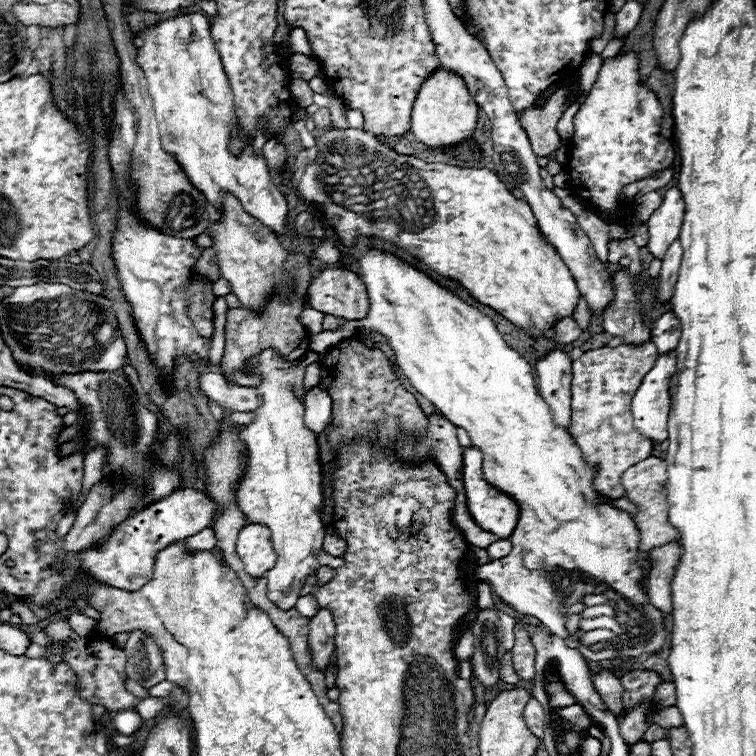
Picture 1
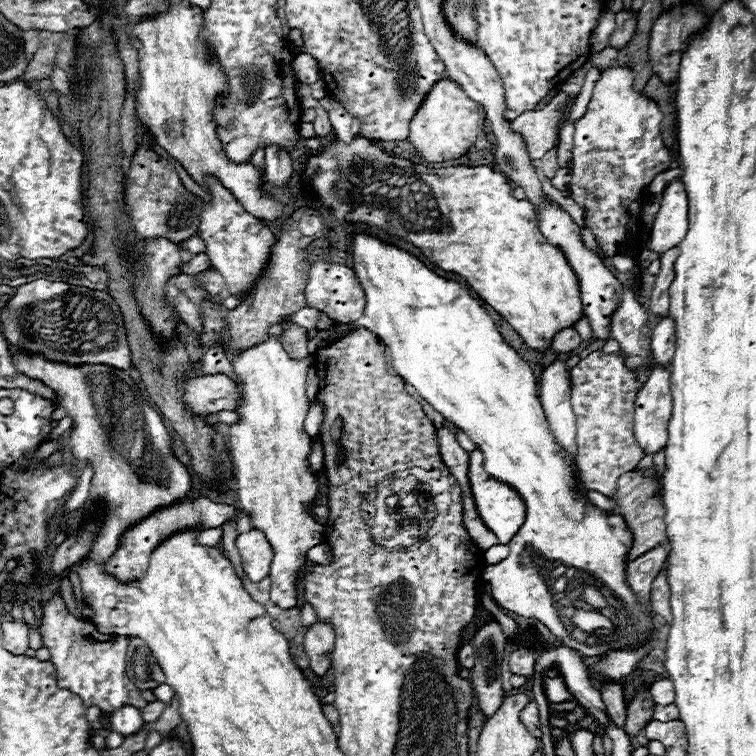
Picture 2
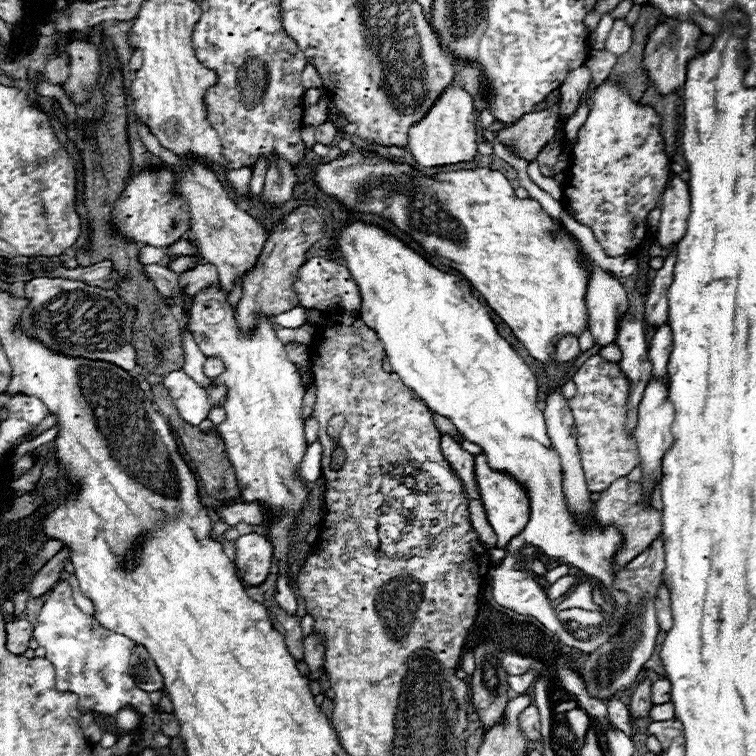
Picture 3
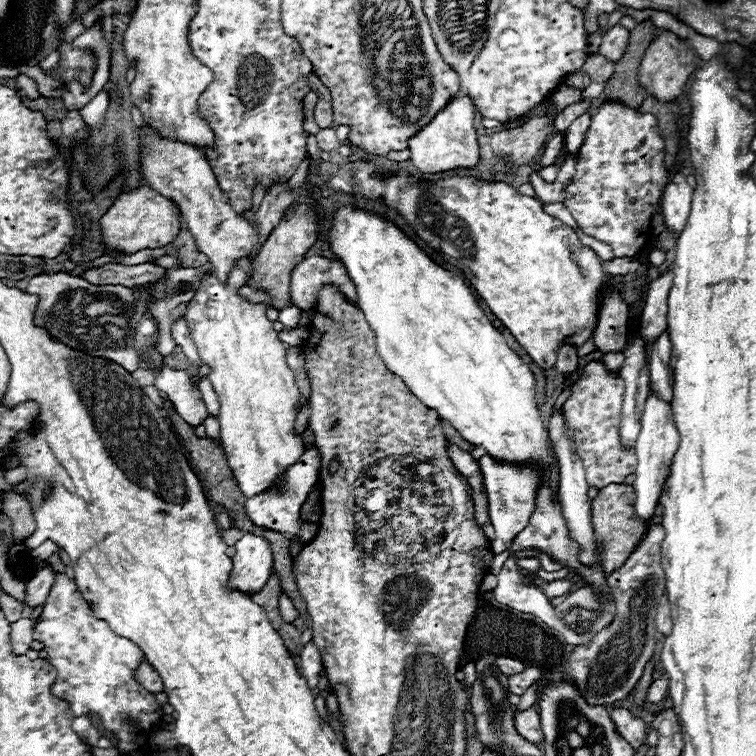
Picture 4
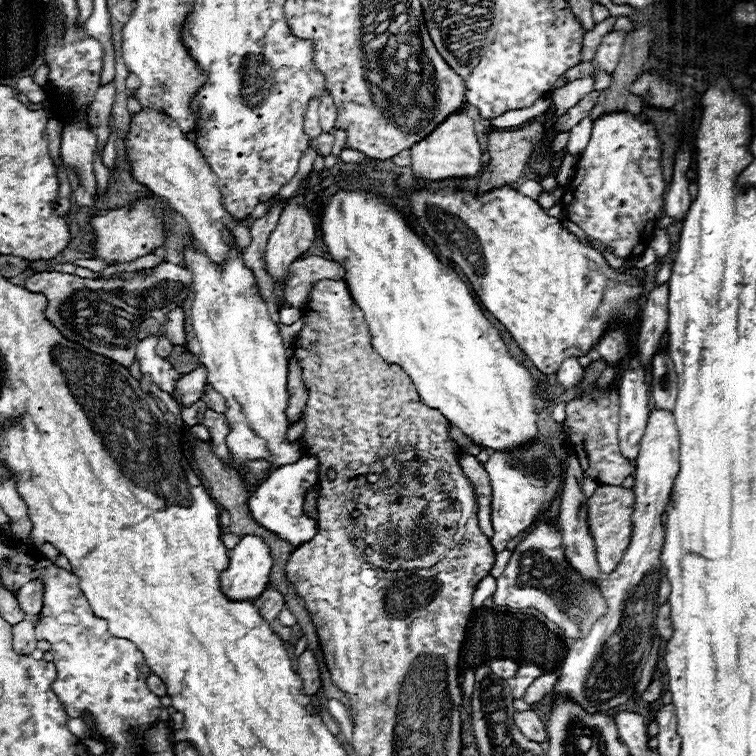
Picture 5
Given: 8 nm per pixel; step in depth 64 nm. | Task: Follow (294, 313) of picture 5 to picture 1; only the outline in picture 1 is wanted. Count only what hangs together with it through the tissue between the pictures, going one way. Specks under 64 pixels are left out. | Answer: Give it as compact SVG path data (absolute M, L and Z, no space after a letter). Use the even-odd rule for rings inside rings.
M306 306L298 320L302 322L302 326L304 326L308 332L322 332L322 330L324 330L324 328L322 328L322 318L324 318L322 312Z

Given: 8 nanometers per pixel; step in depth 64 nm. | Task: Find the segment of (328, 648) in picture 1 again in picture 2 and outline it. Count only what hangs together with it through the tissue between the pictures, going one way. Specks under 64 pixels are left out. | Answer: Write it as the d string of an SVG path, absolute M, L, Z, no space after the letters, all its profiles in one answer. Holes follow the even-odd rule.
M316 622L304 636L304 650L310 658L310 670L324 676L330 668L330 654L334 648L334 630L328 624Z

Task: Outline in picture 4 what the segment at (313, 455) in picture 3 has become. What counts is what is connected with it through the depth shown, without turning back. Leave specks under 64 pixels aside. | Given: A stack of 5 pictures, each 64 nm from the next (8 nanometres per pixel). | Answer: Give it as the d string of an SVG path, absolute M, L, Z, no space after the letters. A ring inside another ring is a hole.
M308 448L304 452L304 456L296 464L286 468L282 480L274 488L268 488L262 494L256 494L256 496L246 500L244 510L248 512L248 518L256 526L266 526L268 530L276 530L280 534L288 534L292 540L310 542L314 538L318 526L312 524L312 522L304 522L300 518L300 508L302 508L308 492L312 490L312 486L320 480L320 464L322 464L320 452L316 448Z

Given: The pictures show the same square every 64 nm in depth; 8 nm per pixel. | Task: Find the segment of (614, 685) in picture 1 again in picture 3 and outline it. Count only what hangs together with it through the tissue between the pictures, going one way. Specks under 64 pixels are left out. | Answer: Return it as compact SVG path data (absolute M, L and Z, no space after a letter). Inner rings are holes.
M612 698L612 700L608 700L606 704L608 704L608 718L610 718L612 726L632 738L632 736L636 734L636 726L634 726L634 722L632 722L630 710L628 710L618 698Z

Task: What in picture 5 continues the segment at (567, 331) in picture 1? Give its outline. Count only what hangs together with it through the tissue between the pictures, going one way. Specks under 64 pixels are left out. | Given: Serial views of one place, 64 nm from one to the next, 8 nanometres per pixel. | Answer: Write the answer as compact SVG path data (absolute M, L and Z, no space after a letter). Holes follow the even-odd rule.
M576 358L564 360L564 364L560 366L560 372L558 372L558 382L560 382L560 386L562 386L564 390L580 388L582 378L584 378L584 370L582 370L582 366L578 364L578 360L576 360Z

